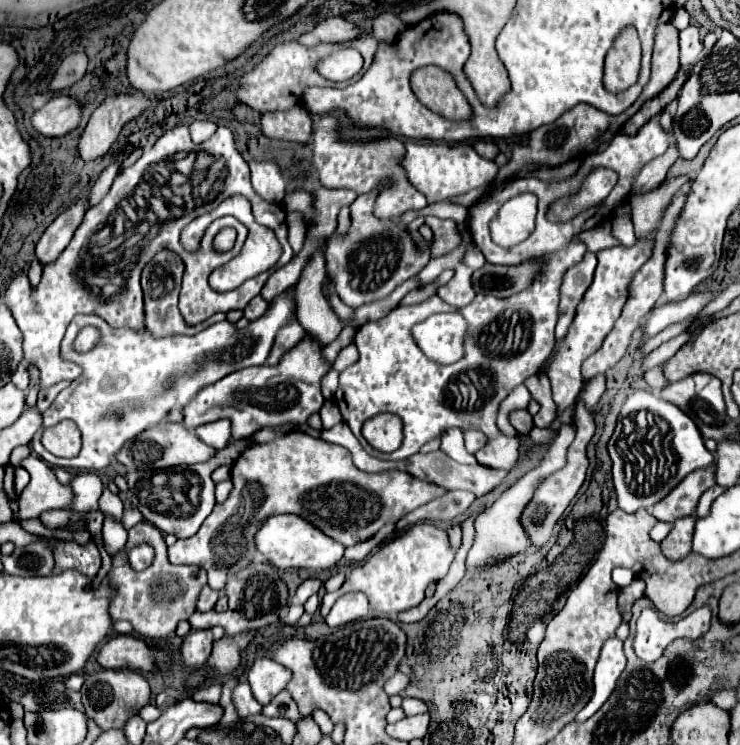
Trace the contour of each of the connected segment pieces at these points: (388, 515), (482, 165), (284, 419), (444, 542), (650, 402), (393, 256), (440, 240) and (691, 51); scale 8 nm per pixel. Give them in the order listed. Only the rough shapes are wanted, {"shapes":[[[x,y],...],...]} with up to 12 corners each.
{"shapes":[[[291,431],[249,445],[233,491],[169,547],[209,587],[249,565],[261,521],[293,513],[351,547],[445,489],[363,473]],[[405,143],[401,167],[429,203],[489,183],[469,143]],[[305,337],[279,365],[201,389],[183,425],[229,419],[233,439],[303,425],[329,363]],[[417,523],[355,567],[337,597],[363,591],[375,615],[423,601],[457,549],[443,527]],[[635,391],[607,443],[617,505],[651,509],[713,463],[697,425]],[[375,195],[325,247],[349,307],[387,297],[431,259],[409,231],[383,231]],[[427,217],[433,229],[433,257],[457,247],[457,223]],[[689,25],[679,33],[681,65],[693,65],[701,51],[701,31]]]}

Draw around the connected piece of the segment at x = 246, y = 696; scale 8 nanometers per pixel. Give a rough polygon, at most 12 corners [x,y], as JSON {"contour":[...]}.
{"contour":[[237,681],[231,701],[237,715],[259,715],[249,683]]}

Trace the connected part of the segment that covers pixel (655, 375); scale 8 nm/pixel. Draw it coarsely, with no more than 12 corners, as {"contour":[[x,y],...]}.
{"contour":[[661,365],[649,369],[643,375],[651,389],[659,391],[659,387],[667,385]]}

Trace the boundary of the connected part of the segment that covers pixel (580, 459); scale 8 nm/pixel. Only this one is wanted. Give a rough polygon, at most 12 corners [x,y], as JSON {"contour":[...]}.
{"contour":[[577,399],[575,439],[565,467],[537,485],[521,525],[537,549],[577,495],[595,433],[591,411]]}

